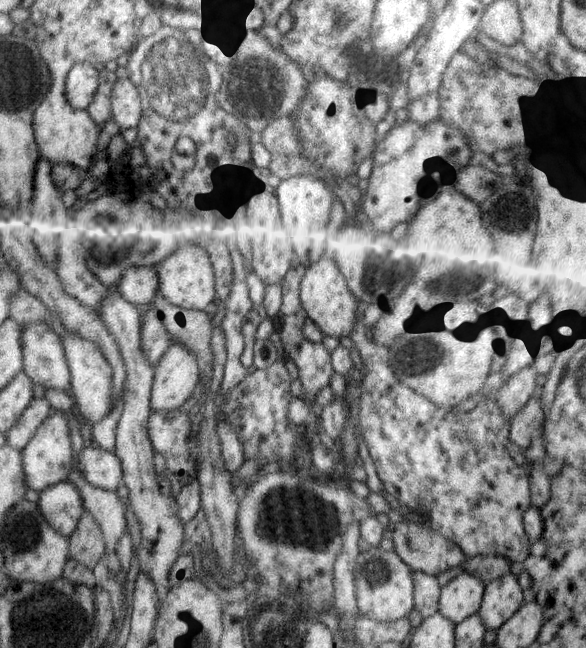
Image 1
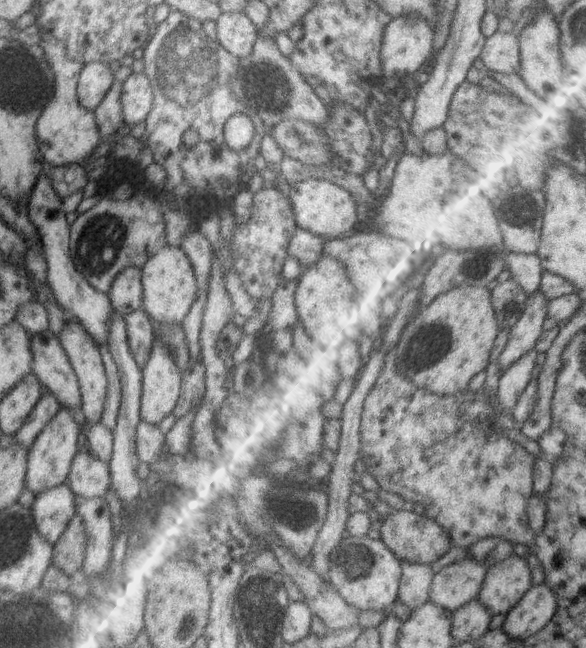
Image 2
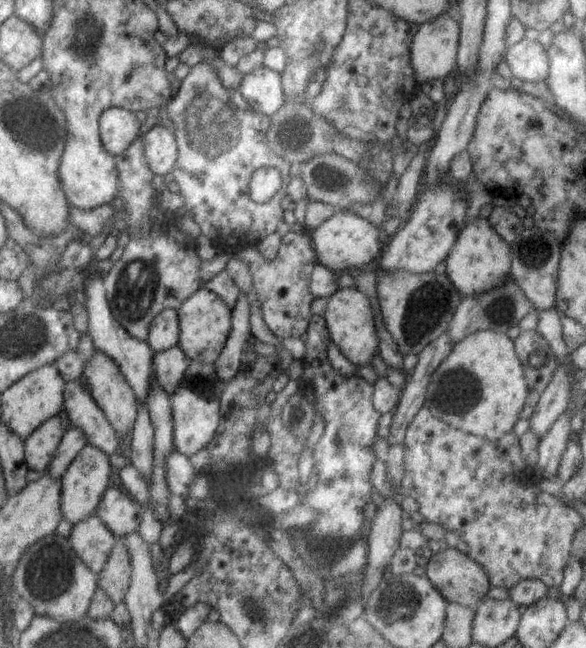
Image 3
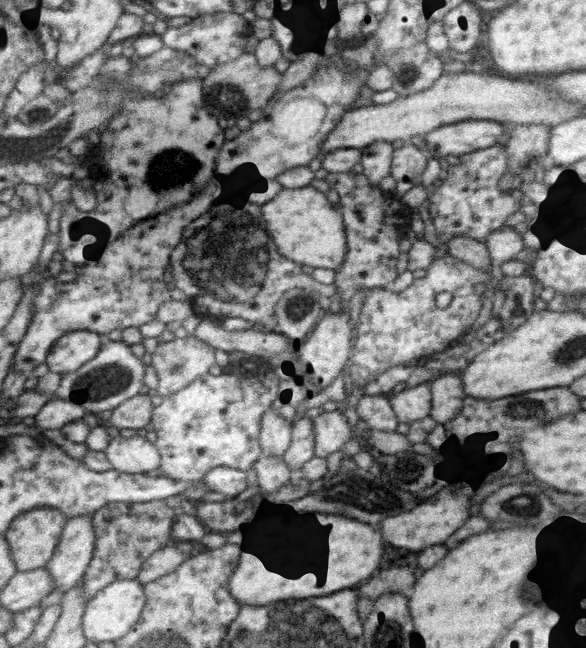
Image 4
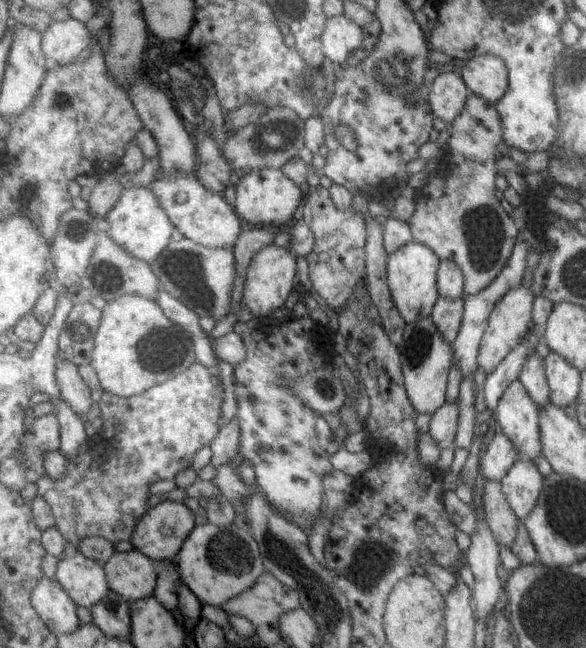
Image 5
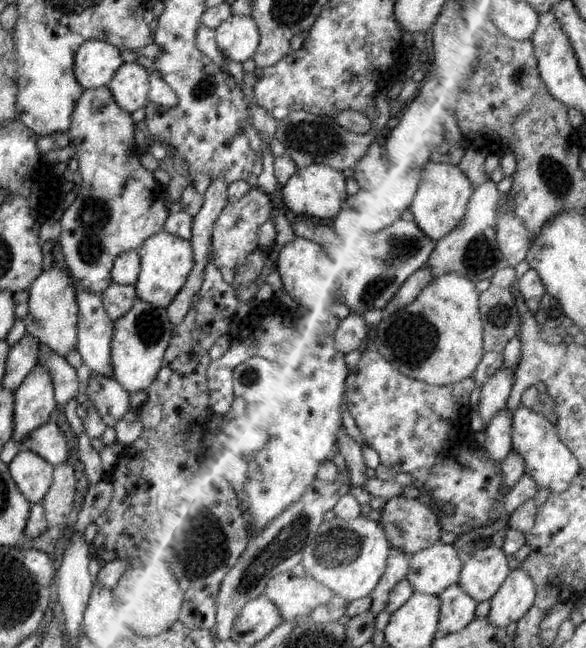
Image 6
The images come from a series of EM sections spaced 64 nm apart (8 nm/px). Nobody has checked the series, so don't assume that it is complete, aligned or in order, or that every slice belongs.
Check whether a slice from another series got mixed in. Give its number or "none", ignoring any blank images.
4

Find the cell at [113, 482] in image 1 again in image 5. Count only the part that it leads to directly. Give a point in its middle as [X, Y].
[500, 454]

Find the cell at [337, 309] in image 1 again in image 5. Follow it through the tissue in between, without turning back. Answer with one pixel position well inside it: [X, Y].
[272, 273]

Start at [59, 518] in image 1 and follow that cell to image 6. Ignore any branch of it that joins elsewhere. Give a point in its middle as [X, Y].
[33, 475]

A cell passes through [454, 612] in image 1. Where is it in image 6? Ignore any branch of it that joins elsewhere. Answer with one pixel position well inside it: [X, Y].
[430, 570]

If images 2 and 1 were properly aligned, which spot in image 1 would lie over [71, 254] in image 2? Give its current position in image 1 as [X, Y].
[83, 246]

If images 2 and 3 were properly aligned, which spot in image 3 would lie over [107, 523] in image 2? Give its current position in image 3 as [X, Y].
[147, 559]

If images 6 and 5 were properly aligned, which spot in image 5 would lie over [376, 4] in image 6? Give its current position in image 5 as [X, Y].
[210, 3]

